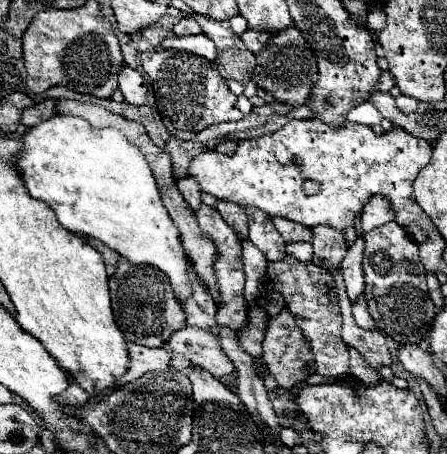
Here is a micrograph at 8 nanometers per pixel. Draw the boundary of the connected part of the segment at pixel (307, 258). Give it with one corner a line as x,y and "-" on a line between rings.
293,242
285,246
287,254
301,260
301,262
313,262
313,244
311,242

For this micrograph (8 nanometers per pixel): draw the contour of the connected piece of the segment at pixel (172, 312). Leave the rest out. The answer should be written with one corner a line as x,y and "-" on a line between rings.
119,260
115,274
109,278
109,290
115,322
129,342
159,348
165,344
171,332
185,328
185,314
181,310
181,304
173,296
169,280
165,280
165,274
157,272
157,268
135,266
129,264
129,260

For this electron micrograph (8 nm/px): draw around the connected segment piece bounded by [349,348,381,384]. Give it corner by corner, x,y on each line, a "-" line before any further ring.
349,348
349,354
351,354
349,372
351,372
355,378
359,378
359,380
365,382
365,384
379,384
379,382
381,382
379,372
377,372
377,370
371,370
371,368
365,364
363,356
359,356
359,352
357,352
355,348

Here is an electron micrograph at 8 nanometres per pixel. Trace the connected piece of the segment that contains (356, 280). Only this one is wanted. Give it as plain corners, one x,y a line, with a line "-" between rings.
357,238
341,262
341,270
343,270
343,278
345,278
345,286
351,302
355,302
365,290
361,260
363,260
363,238

